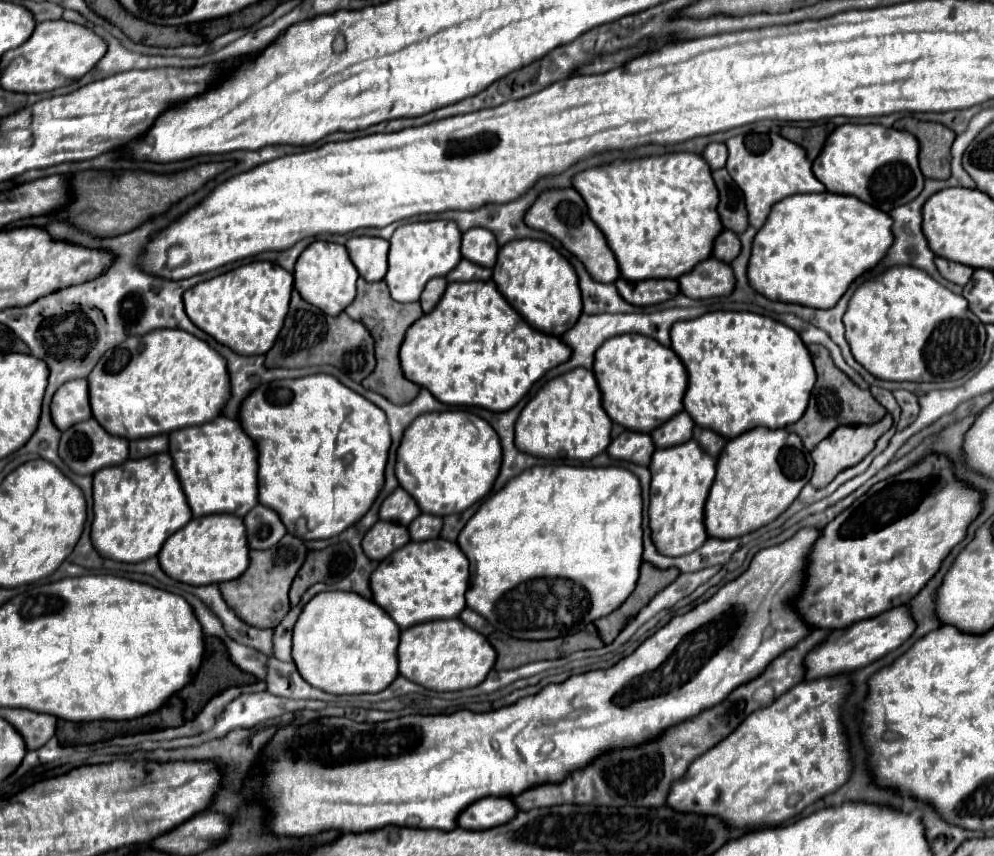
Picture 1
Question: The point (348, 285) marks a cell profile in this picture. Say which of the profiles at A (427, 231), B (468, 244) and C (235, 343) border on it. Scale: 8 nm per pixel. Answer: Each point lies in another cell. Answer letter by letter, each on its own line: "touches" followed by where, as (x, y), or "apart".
A: apart
B: apart
C: touches (292, 280)

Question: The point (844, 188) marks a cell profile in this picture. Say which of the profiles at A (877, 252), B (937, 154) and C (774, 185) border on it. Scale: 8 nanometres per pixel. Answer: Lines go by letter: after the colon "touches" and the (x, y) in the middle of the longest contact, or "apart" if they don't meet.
A: touches (858, 199)
B: touches (918, 151)
C: touches (816, 177)

